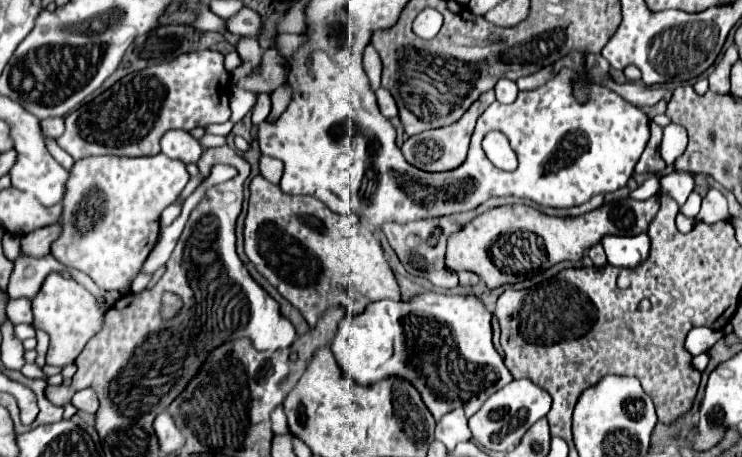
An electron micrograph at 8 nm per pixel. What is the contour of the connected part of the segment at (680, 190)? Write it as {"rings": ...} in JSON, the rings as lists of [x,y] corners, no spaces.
{"rings":[[[674,170],[661,178],[660,185],[659,194],[669,194],[679,206],[683,206],[693,192],[693,176],[688,171]]]}

